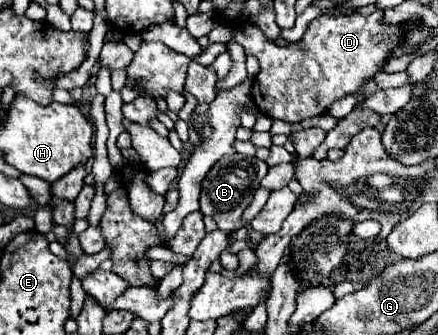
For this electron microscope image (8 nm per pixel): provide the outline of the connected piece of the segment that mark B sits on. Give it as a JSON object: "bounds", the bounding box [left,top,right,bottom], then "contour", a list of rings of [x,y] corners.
{"bounds":[200,155,268,231],"contour":[[[226,155],[222,157],[206,175],[206,179],[202,181],[202,195],[200,195],[200,211],[204,215],[214,217],[216,225],[222,227],[222,231],[232,231],[238,227],[246,227],[240,219],[242,219],[242,211],[250,205],[256,189],[260,187],[262,177],[266,175],[268,165],[266,161],[258,159],[258,157],[248,157],[248,155]]]}

